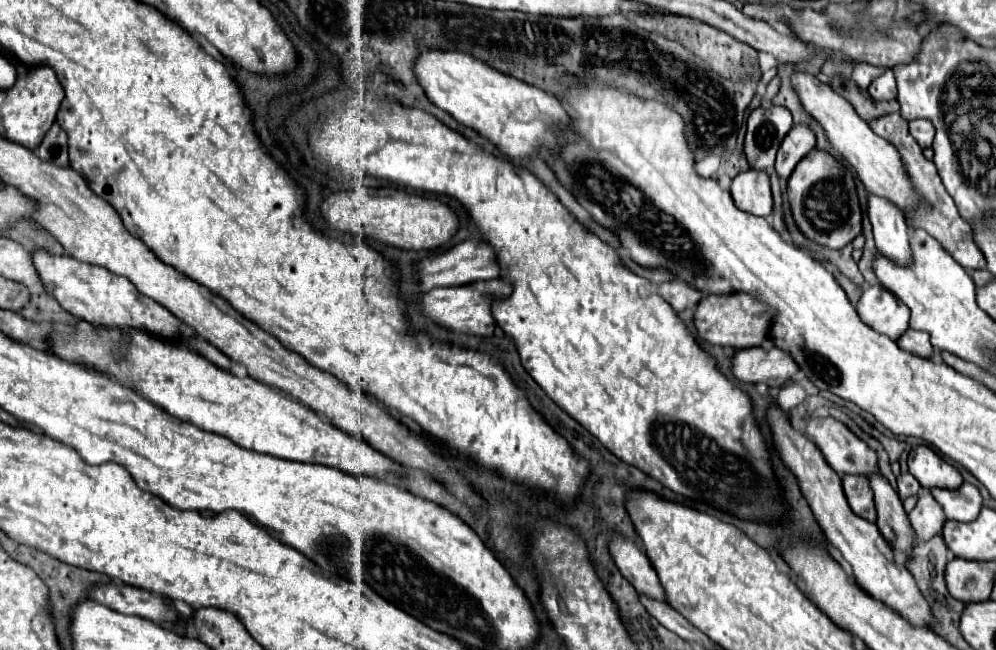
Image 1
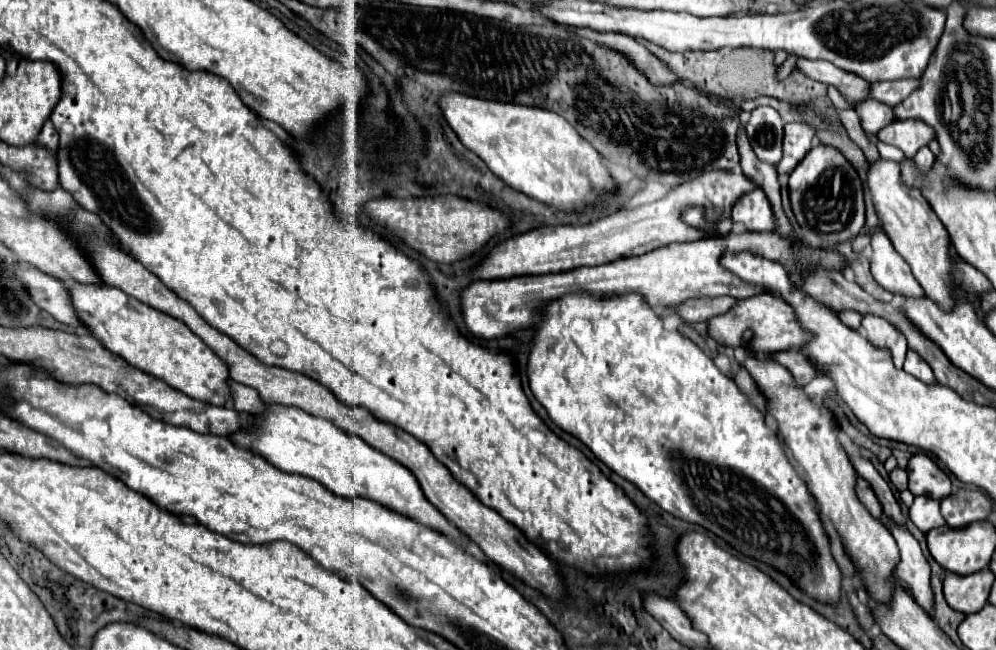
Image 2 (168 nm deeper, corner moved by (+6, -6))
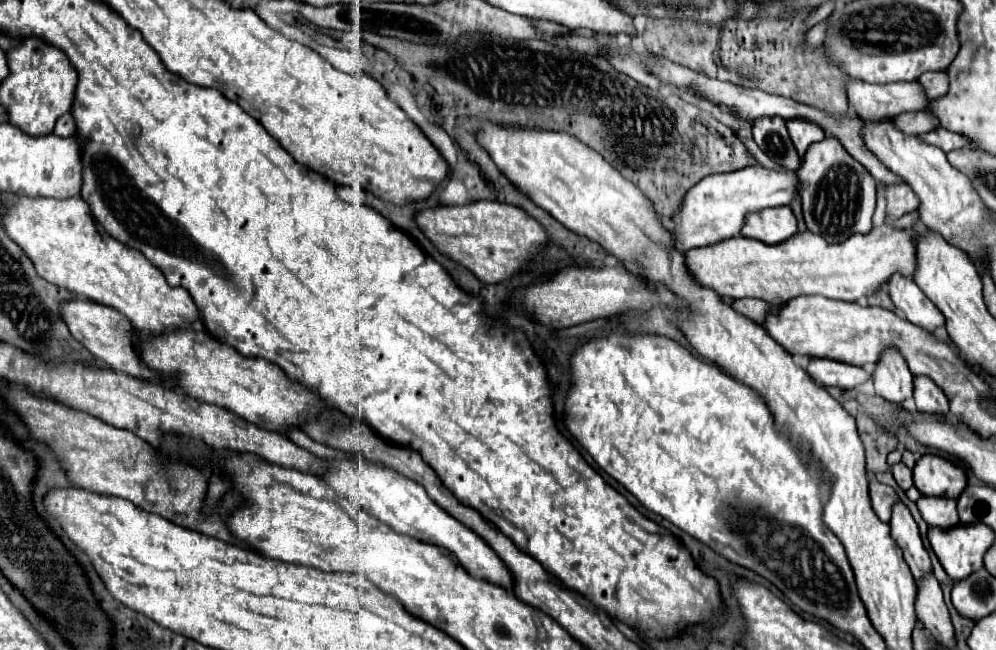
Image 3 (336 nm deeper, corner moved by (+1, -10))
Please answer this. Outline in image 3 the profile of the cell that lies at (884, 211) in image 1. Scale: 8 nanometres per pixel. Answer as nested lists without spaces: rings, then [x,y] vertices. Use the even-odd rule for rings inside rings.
[[[893,275],[887,283],[889,295],[899,311],[903,311],[905,319],[929,333],[935,333],[945,325],[945,317],[941,311],[923,295],[917,283],[911,277]]]

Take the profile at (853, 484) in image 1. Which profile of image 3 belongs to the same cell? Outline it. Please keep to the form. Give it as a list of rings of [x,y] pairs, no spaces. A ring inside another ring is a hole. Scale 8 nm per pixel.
[[[871,483],[869,493],[871,493],[871,503],[873,503],[873,509],[875,509],[877,517],[883,523],[889,523],[891,507],[899,501],[895,489],[889,487],[889,485],[883,485],[883,483]]]

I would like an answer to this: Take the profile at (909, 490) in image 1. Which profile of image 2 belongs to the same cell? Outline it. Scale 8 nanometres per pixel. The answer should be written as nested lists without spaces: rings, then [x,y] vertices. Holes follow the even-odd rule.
[[[896,467],[896,469],[890,473],[890,481],[894,483],[894,487],[896,487],[898,491],[904,491],[904,489],[908,487],[908,475],[906,475],[906,471],[900,469],[900,467]]]

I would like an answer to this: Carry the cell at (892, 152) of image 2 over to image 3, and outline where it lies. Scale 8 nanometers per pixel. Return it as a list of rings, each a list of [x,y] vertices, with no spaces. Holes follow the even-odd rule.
[[[855,79],[847,83],[847,95],[849,105],[853,105],[865,121],[879,121],[909,111],[925,111],[929,107],[929,99],[919,81],[871,85]]]

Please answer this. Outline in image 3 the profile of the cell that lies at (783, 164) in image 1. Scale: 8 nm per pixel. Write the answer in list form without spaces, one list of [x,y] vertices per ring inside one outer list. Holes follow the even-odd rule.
[[[791,119],[787,121],[787,129],[789,129],[789,135],[795,143],[795,149],[797,153],[803,157],[807,147],[815,141],[821,141],[825,135],[823,135],[823,129],[821,127],[815,127],[815,123],[807,123],[805,119]]]

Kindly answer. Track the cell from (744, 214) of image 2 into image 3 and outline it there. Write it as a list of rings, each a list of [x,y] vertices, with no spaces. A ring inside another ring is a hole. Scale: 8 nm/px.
[[[771,207],[749,215],[741,233],[761,243],[783,243],[797,233],[797,219],[791,207]]]

